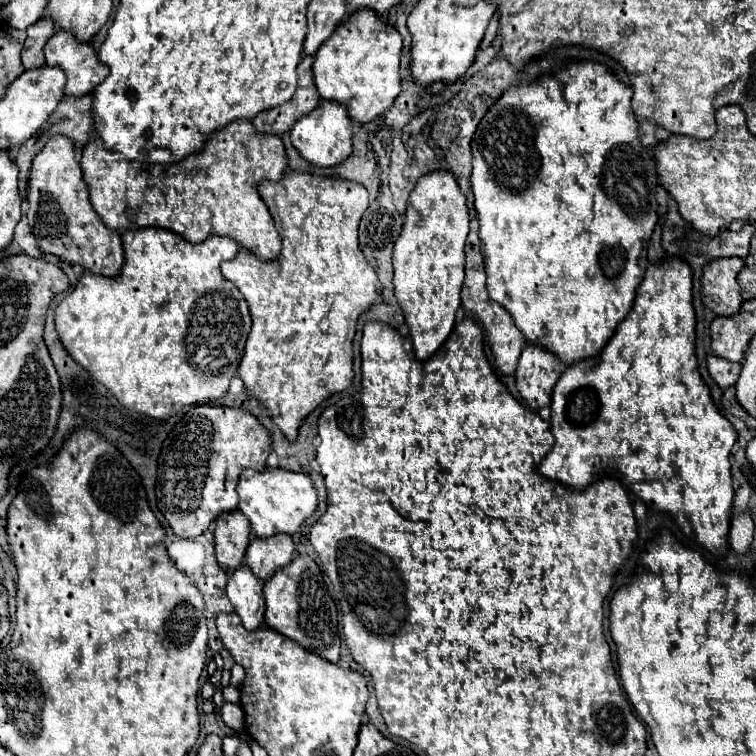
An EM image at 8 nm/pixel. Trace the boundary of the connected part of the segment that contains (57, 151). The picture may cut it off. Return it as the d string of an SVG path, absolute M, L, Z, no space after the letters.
M54 135L34 157L30 169L28 205L30 209L26 217L44 253L62 257L72 265L78 263L86 271L98 275L118 275L124 263L120 235L114 229L106 227L98 213L92 209L88 185L82 177L80 163L76 161L74 143L66 135Z

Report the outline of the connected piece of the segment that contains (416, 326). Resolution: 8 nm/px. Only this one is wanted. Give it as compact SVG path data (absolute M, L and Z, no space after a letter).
M432 171L410 193L400 239L394 243L394 295L410 327L418 359L430 357L450 335L464 281L464 243L468 235L466 197L450 171Z

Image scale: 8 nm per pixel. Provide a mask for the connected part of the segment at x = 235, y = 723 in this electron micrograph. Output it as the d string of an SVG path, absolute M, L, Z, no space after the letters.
M224 703L222 705L222 721L226 723L226 727L240 733L244 729L244 711L242 711L242 707L234 705L234 703Z

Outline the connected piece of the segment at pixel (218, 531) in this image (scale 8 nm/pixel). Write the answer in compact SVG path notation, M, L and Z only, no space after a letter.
M240 509L222 513L216 519L214 537L218 563L226 571L240 567L240 563L244 561L246 547L250 543L250 523L248 519L244 519L244 513Z

